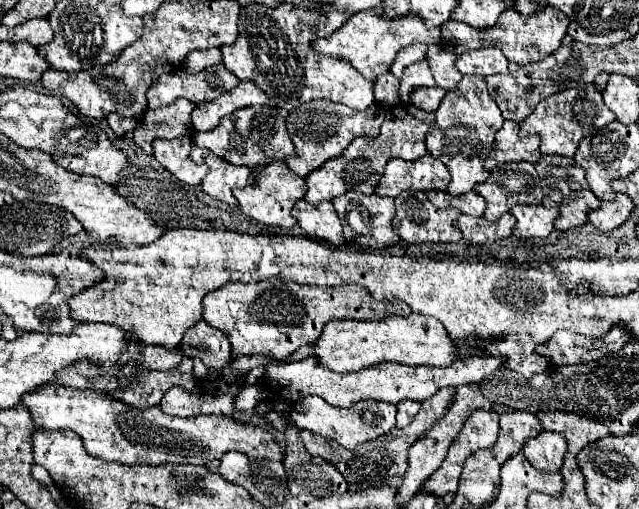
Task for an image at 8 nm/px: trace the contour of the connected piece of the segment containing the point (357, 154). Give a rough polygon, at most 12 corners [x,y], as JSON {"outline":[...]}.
{"outline":[[398,104],[380,136],[306,176],[306,202],[362,188],[374,194],[390,156],[428,152],[432,112]]}

